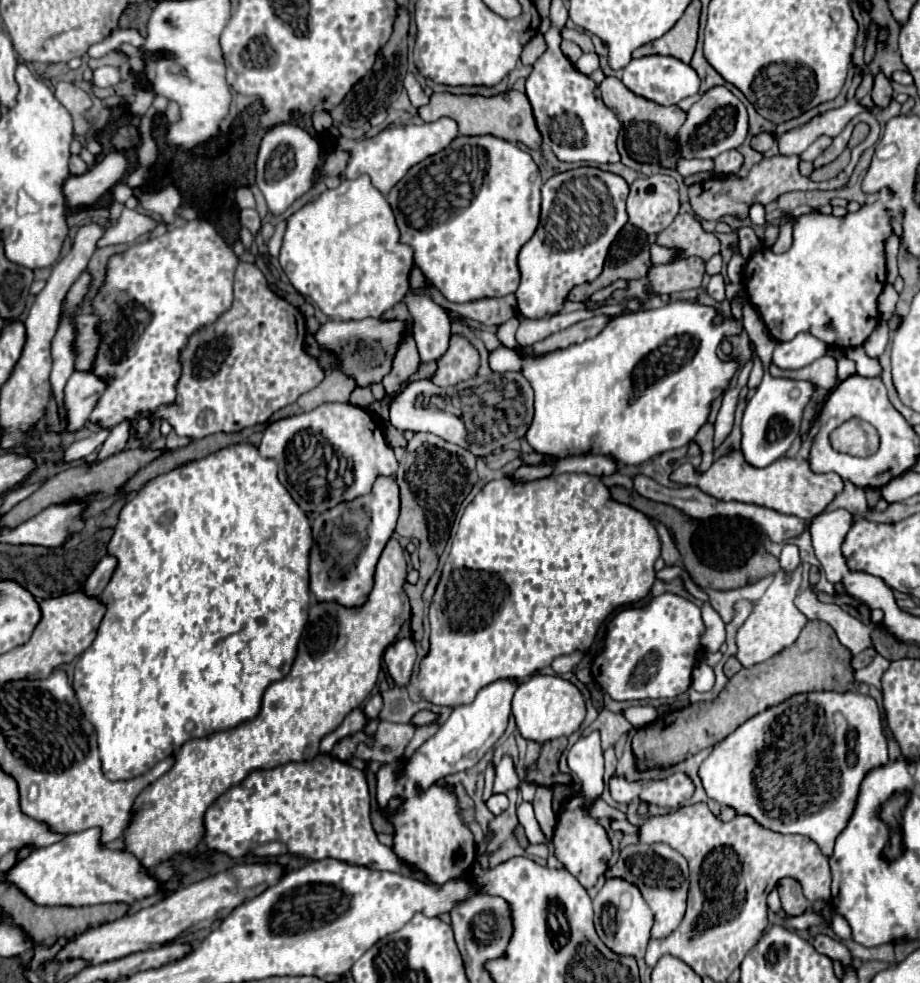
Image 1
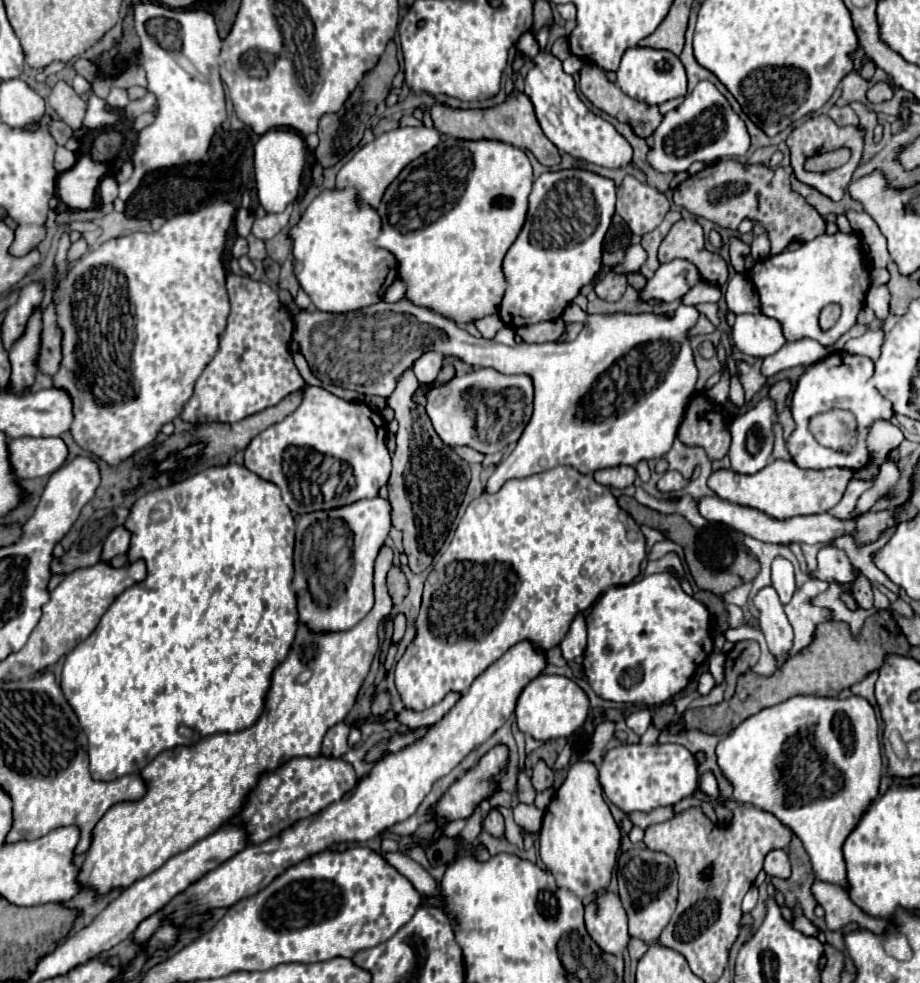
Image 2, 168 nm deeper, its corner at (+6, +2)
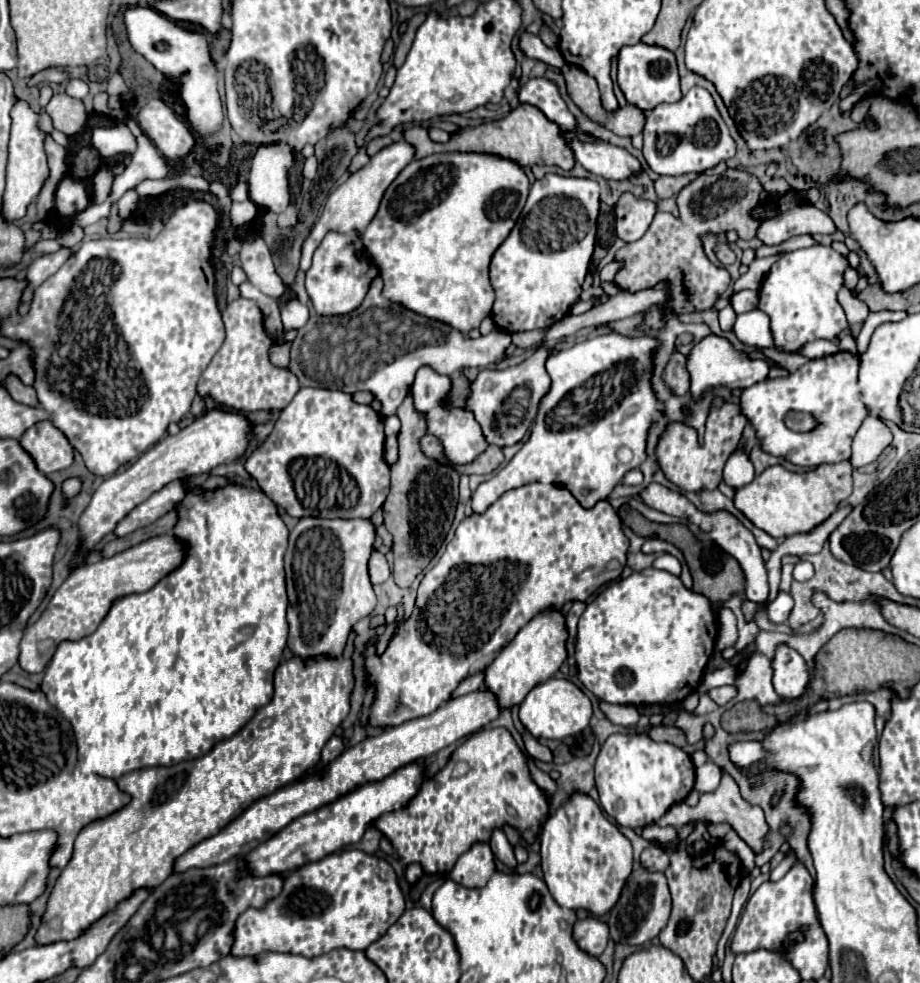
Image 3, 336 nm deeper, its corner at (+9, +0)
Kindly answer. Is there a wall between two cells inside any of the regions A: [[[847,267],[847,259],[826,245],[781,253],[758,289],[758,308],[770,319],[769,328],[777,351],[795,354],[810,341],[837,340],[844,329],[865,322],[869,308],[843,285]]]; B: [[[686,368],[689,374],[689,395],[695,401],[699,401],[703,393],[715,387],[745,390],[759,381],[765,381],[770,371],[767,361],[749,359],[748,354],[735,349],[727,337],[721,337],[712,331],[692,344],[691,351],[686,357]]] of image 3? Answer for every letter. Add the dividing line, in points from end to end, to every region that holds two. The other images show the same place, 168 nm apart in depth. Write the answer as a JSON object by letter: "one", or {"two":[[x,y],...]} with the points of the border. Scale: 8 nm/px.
{"A":{"two":[[843,285],[837,292],[837,300],[850,325]]},"B":"one"}

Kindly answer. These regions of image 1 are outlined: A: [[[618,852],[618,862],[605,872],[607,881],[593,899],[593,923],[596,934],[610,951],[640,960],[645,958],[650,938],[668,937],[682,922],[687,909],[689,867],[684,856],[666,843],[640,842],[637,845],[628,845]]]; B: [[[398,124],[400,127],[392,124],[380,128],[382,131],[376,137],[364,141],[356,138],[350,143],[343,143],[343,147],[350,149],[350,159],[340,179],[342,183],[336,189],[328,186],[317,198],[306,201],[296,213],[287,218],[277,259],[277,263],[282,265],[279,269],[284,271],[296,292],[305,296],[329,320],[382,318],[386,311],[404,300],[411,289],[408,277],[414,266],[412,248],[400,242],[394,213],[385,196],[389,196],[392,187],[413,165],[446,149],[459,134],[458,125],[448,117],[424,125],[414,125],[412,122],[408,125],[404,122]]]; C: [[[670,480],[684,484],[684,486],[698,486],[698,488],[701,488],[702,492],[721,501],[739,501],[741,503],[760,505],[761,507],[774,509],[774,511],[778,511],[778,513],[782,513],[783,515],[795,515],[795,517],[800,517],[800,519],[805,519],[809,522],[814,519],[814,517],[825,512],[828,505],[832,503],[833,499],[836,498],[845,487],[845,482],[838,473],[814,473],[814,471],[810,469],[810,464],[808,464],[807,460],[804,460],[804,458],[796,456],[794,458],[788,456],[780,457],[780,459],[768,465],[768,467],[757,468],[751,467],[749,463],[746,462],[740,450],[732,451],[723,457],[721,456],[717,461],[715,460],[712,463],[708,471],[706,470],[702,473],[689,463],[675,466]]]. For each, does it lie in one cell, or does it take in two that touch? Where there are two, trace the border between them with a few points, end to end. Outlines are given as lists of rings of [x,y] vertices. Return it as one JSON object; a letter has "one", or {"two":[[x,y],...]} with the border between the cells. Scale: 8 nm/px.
{"A":{"two":[[607,878],[623,878],[639,891],[653,915],[651,937]]},"B":{"two":[[342,179],[356,178],[364,173],[369,177],[370,182],[385,195]]},"C":"one"}

